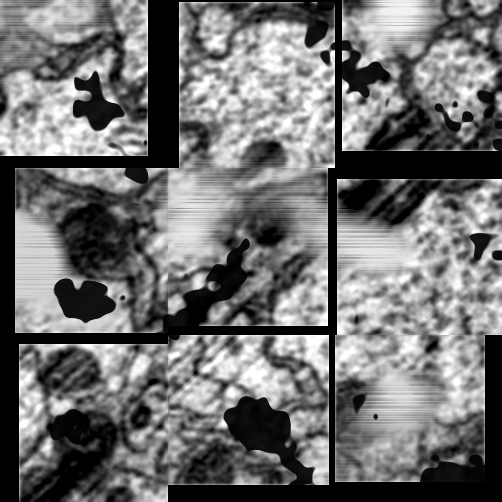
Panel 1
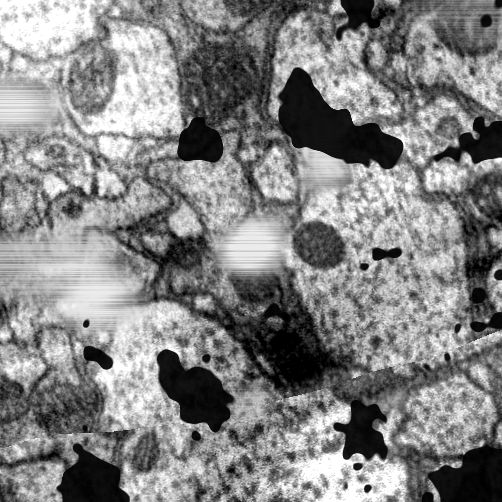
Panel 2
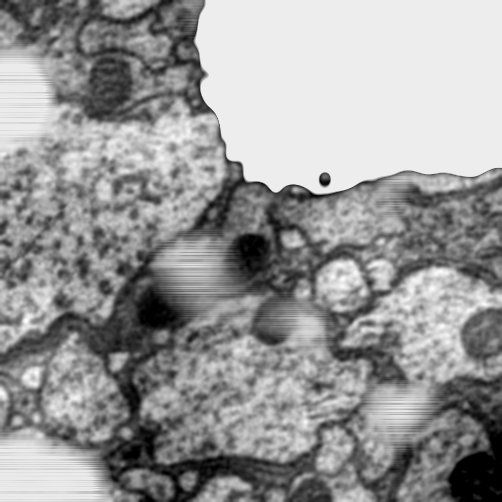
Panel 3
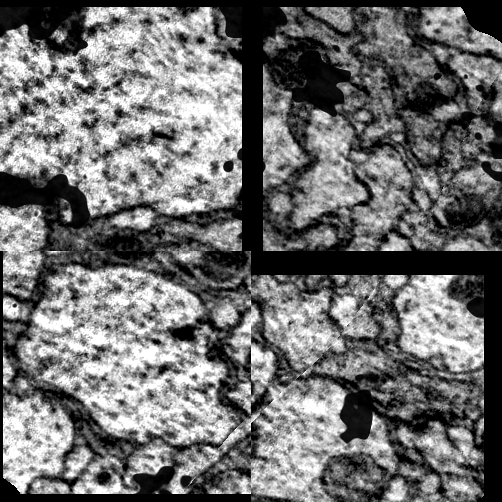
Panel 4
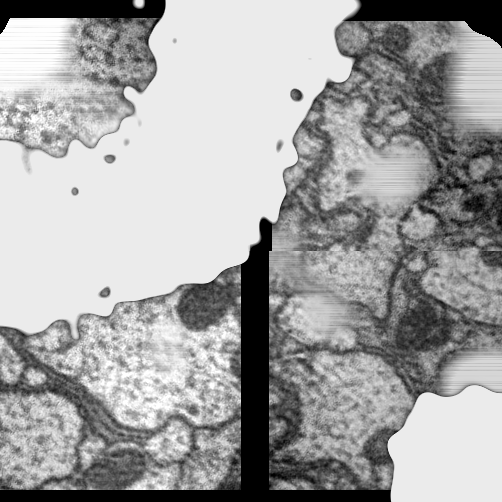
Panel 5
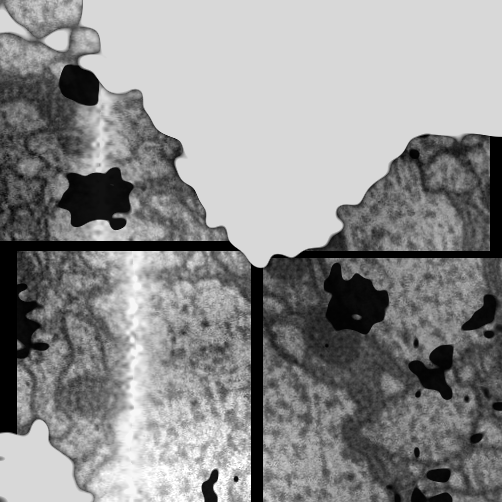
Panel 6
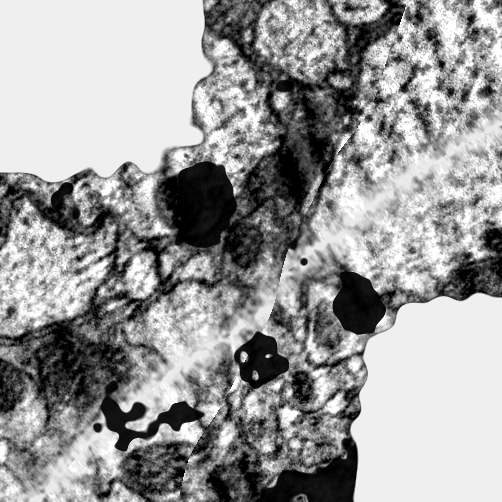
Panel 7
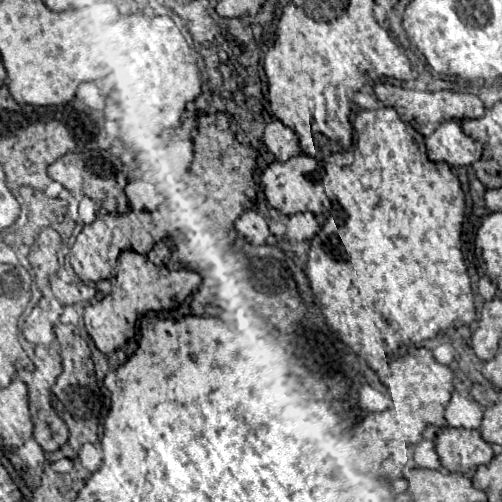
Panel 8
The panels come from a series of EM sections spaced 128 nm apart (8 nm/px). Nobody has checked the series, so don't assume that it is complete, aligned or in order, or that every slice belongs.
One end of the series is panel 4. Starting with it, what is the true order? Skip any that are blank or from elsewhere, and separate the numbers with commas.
4, 8, 6, 3, 5, 1, 2, 7

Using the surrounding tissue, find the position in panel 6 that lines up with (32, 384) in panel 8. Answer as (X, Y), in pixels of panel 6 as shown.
(38, 370)

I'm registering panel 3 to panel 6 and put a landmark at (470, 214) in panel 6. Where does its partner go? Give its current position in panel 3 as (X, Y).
(293, 468)

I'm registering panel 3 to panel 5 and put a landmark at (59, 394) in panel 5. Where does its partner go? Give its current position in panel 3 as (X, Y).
(215, 481)

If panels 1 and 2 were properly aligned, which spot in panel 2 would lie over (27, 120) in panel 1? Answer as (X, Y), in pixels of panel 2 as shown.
(319, 38)

